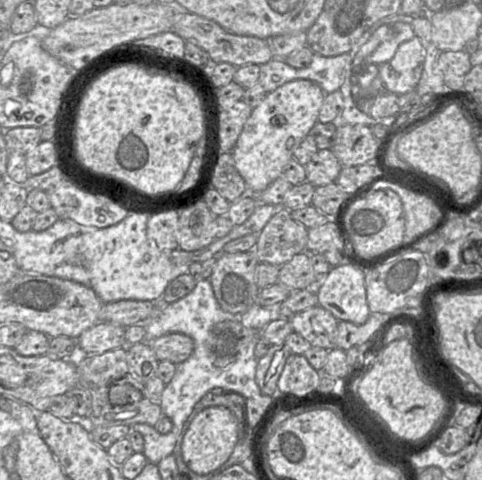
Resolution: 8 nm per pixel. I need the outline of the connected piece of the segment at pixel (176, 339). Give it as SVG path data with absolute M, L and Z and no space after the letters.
M167 333L148 341L159 361L169 361L176 365L187 360L194 351L194 341L182 333Z

